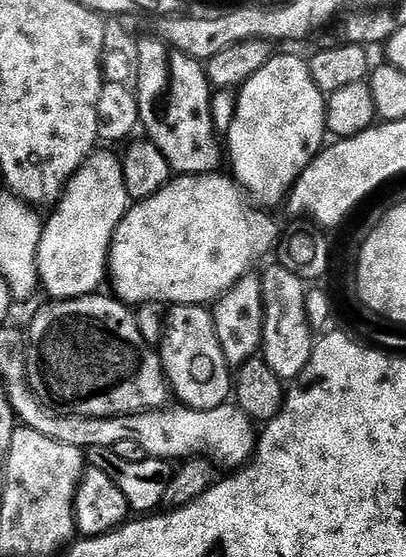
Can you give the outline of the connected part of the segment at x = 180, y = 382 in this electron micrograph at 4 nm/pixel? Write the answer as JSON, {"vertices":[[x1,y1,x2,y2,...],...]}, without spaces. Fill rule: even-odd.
{"vertices":[[182,304,181,306,172,306,164,318,164,337,160,339,158,349,171,393,175,397,177,394,184,401,181,403,187,409,213,410,225,405,233,397,234,370,228,365,226,356,222,352,222,344,218,340,218,332,214,324,214,316,207,305]]}

